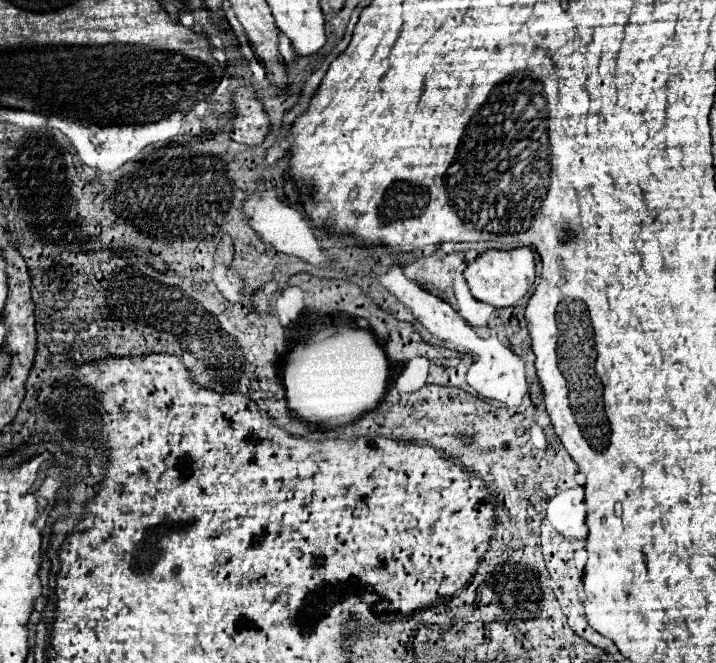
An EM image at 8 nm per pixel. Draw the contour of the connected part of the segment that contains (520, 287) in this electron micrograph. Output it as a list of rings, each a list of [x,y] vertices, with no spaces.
[[[513,248],[513,250],[487,250],[477,256],[465,270],[465,280],[471,294],[479,302],[487,302],[495,308],[515,306],[535,282],[535,256],[531,248]]]

